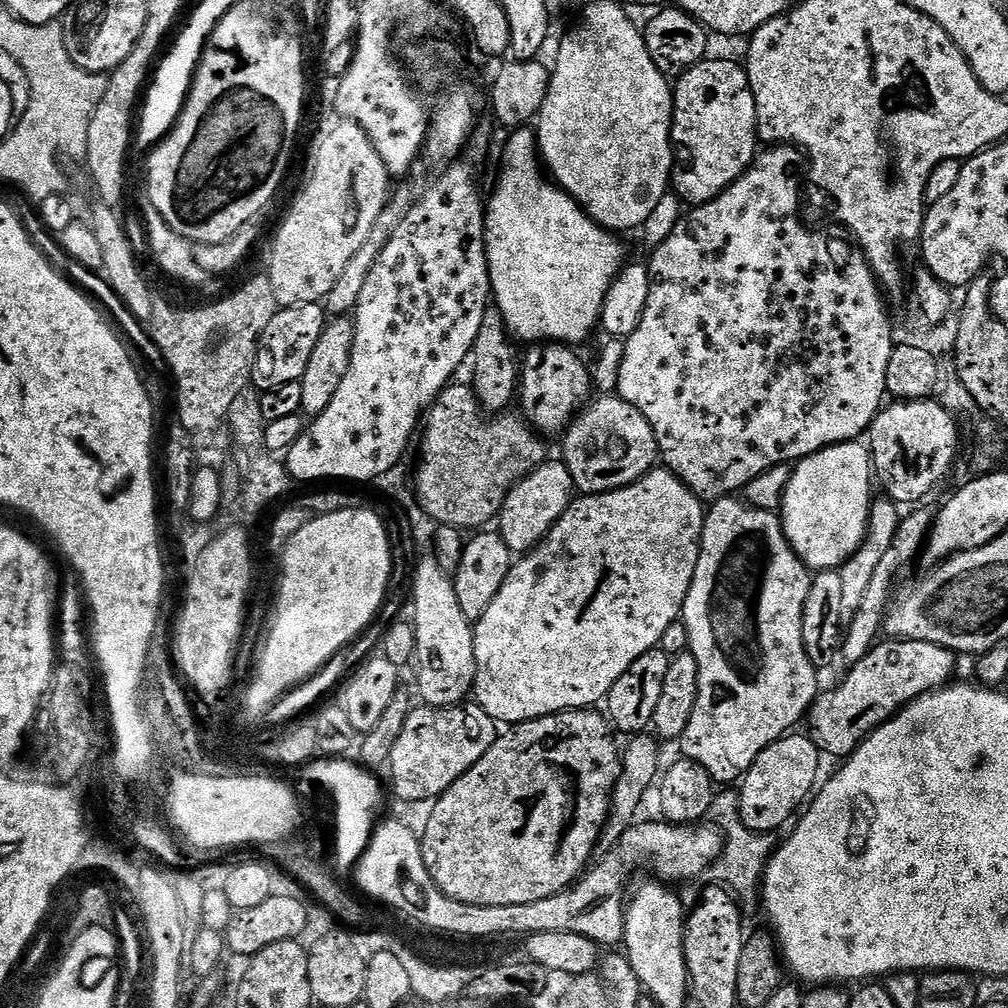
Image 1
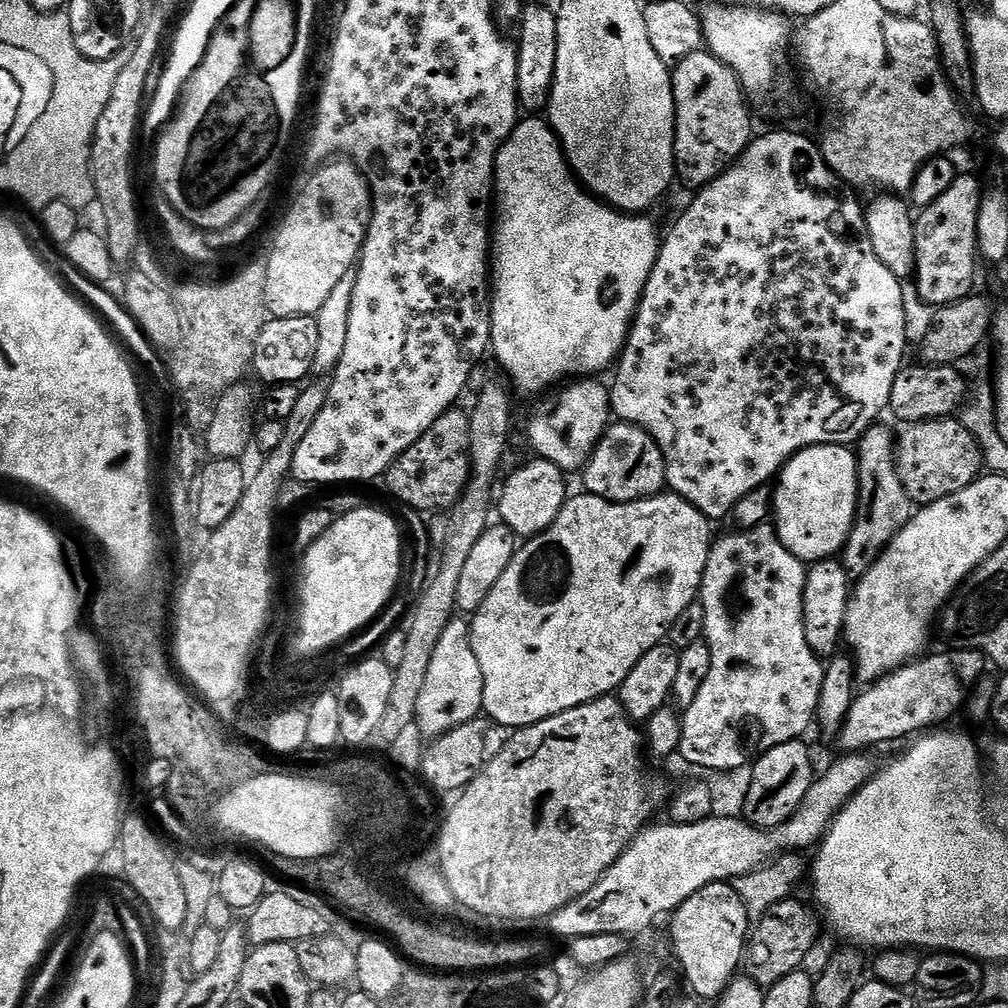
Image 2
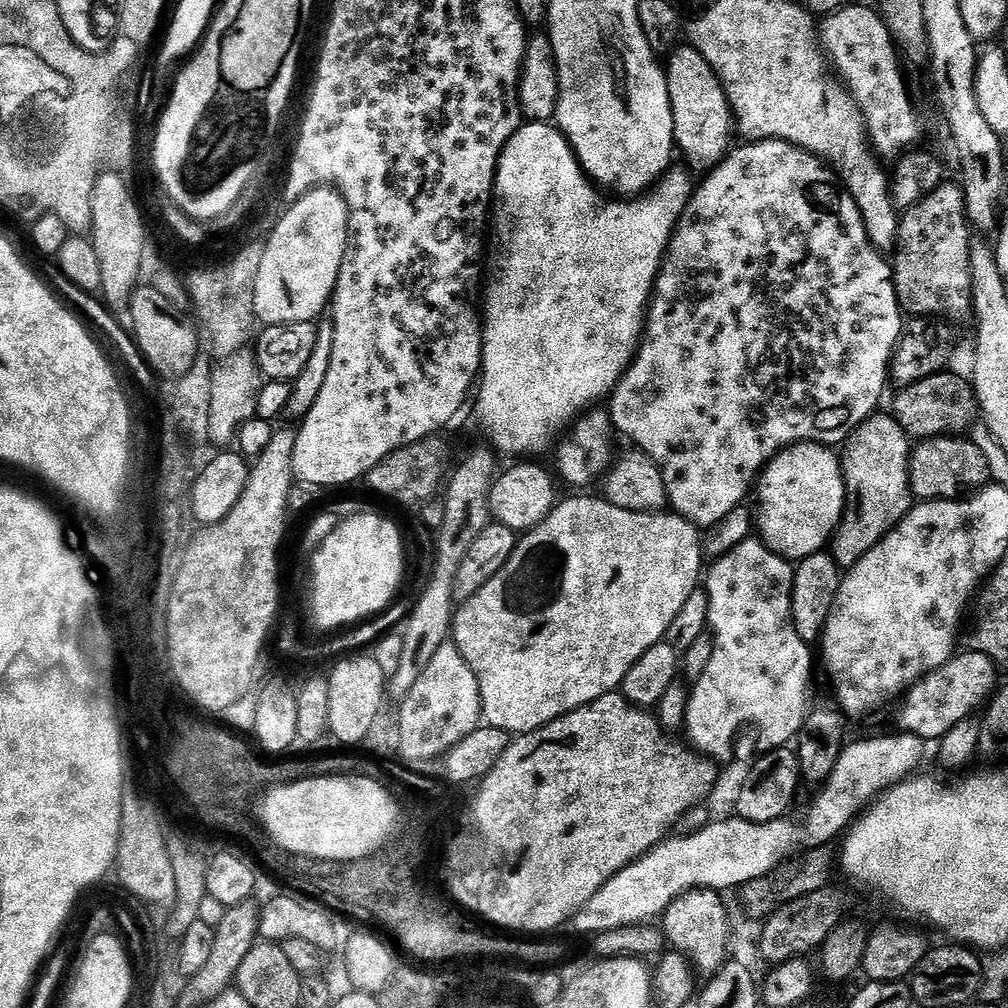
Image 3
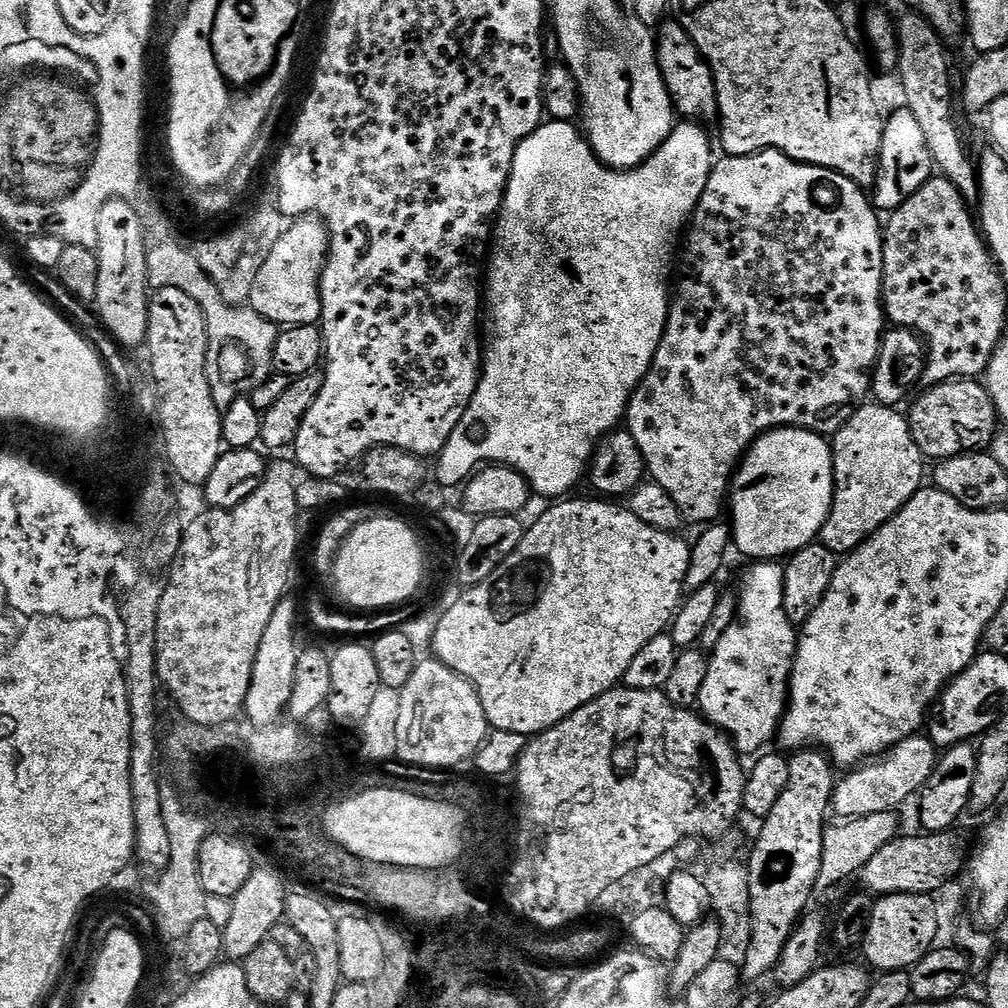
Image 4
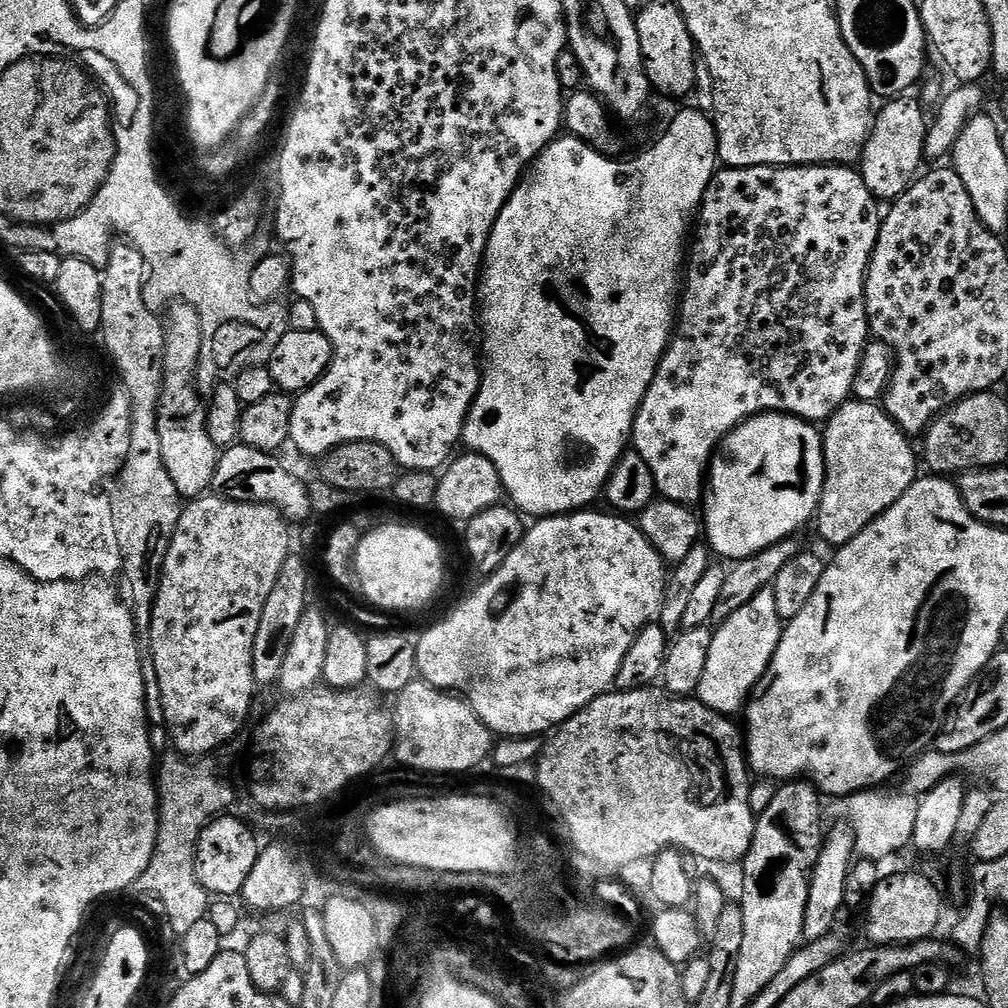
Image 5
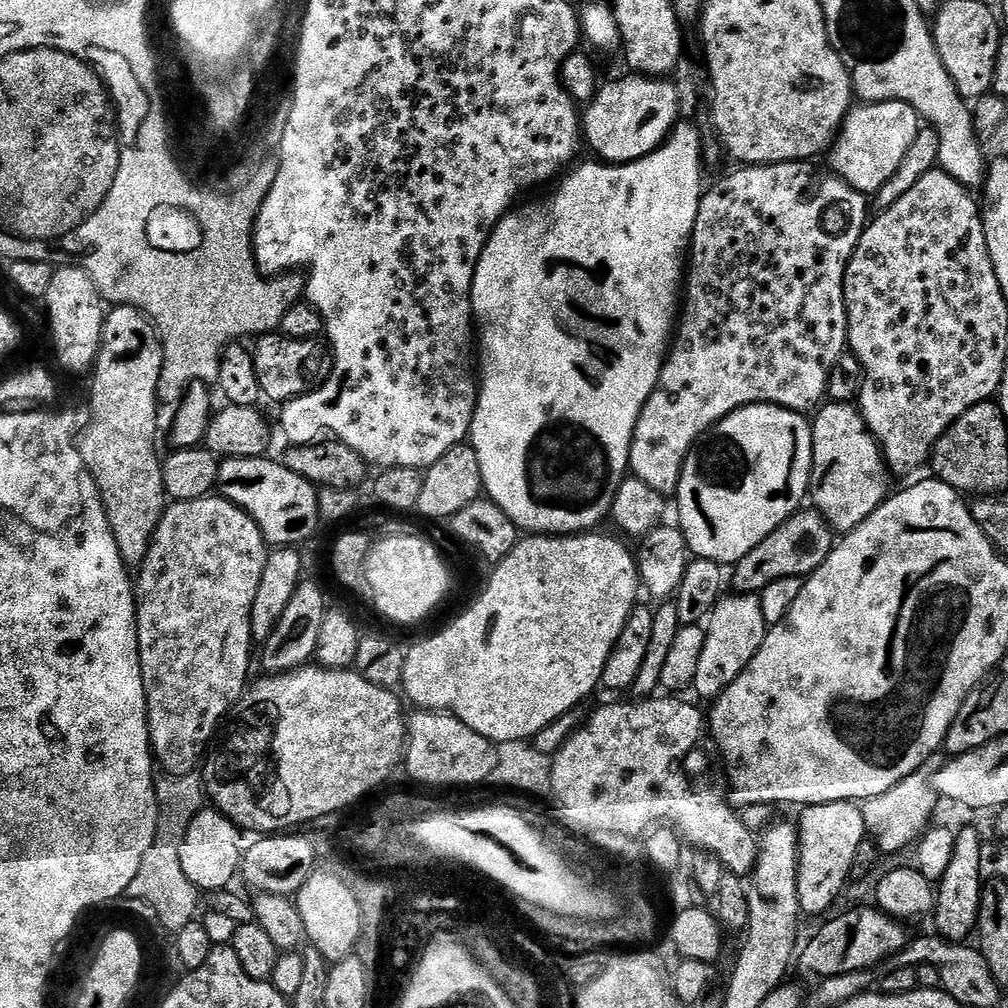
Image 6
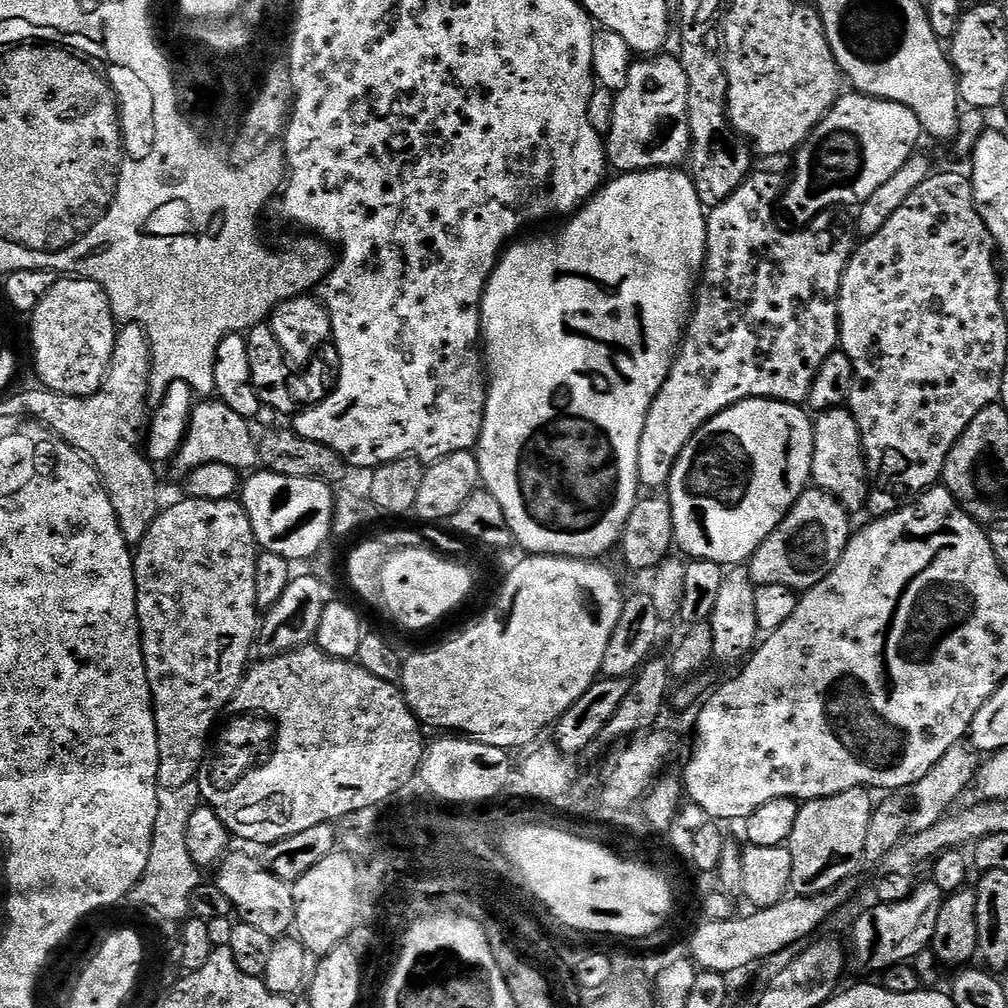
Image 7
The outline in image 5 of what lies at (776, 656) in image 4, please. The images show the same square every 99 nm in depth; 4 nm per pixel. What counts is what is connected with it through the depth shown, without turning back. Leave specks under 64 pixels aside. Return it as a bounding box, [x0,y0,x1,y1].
[698,588,784,718]

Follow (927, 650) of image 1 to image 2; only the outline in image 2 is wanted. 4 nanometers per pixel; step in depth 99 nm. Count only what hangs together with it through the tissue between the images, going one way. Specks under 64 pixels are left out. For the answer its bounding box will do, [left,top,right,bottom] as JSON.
[838,650,986,754]

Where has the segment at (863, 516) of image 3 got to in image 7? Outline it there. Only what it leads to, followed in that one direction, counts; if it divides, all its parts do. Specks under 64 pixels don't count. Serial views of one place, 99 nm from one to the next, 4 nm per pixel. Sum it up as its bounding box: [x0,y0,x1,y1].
[811,407,868,514]

